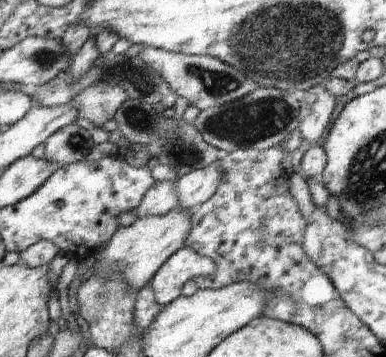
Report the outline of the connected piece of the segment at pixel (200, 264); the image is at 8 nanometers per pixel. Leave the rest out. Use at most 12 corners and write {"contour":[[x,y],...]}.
{"contour":[[183,247],[154,276],[164,307],[192,278],[214,276],[218,264]]}

